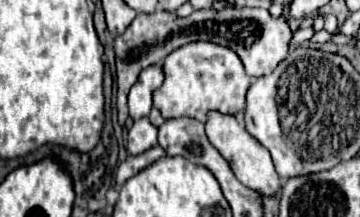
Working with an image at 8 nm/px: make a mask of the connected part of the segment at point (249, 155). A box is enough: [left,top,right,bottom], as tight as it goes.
[206,111,280,195]

